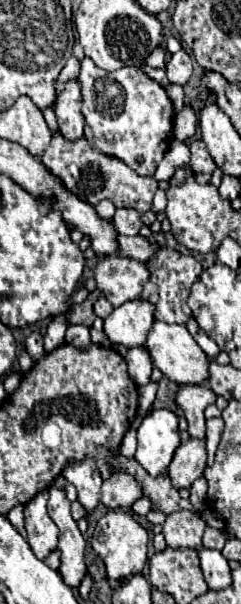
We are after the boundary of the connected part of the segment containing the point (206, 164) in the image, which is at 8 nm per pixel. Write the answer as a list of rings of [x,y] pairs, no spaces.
[[[202,140],[198,142],[192,142],[190,144],[190,152],[192,152],[192,162],[190,162],[190,168],[194,174],[212,174],[216,170],[214,166],[214,160],[210,158],[206,146]]]

